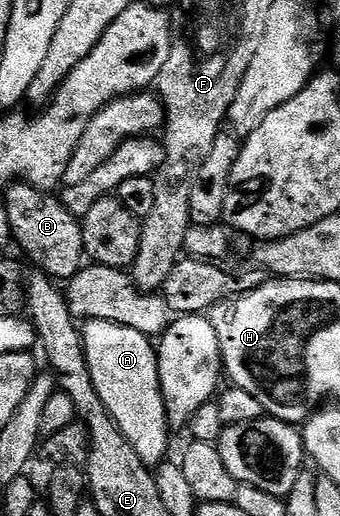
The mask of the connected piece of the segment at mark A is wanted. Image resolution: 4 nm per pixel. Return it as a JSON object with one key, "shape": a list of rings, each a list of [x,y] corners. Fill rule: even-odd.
{"shape":[[[88,319],[82,324],[83,348],[89,361],[89,373],[105,409],[121,429],[121,433],[137,449],[137,457],[152,469],[168,458],[173,428],[167,421],[165,401],[159,380],[157,347],[148,336],[125,325]]]}

